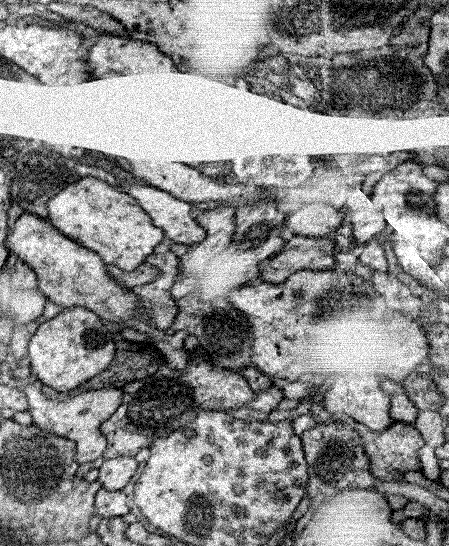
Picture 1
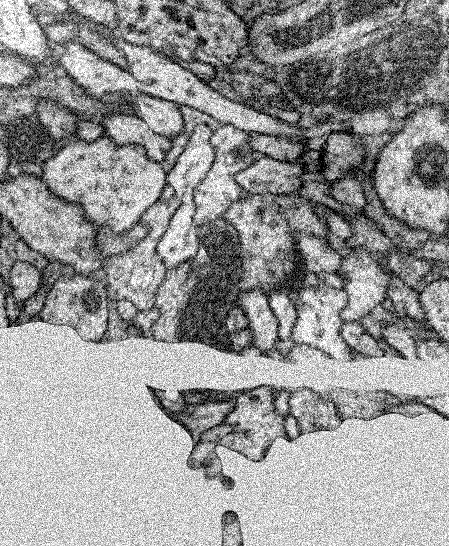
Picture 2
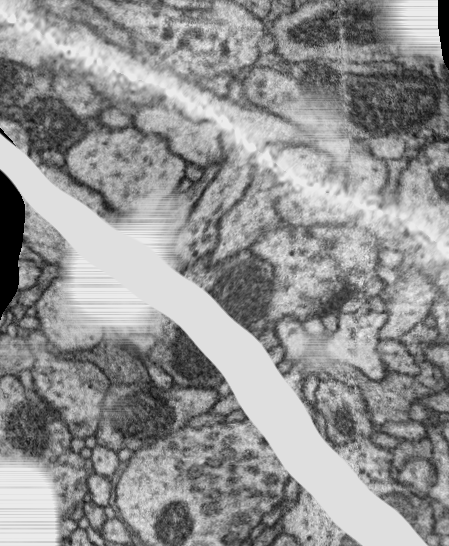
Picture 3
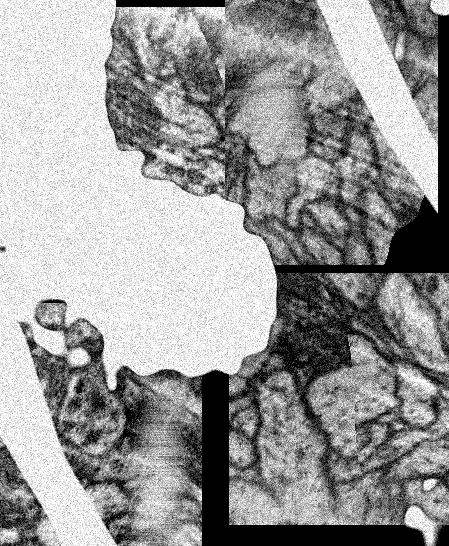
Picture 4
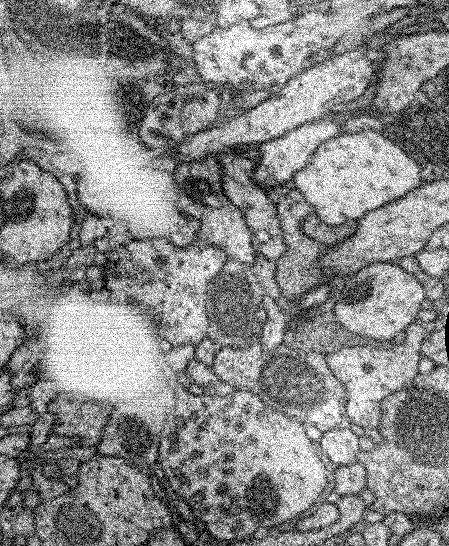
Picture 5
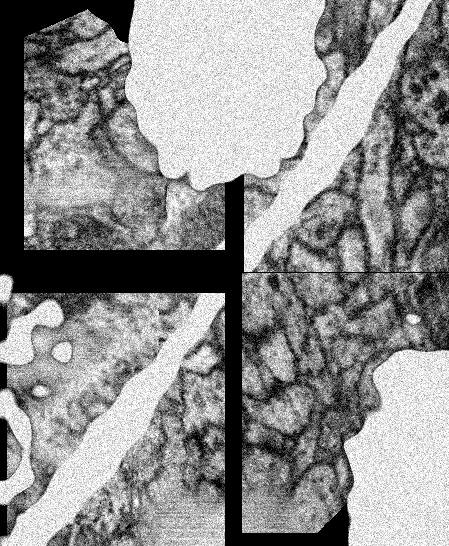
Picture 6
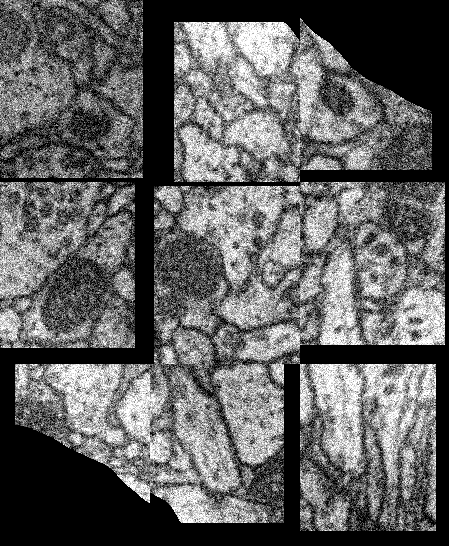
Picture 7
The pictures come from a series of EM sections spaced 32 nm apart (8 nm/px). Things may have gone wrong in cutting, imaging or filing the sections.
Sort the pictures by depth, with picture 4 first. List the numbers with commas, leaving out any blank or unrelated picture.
4, 1, 5, 7, 3, 2, 6

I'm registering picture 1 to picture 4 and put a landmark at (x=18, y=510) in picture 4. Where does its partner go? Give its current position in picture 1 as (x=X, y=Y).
(x=268, y=221)

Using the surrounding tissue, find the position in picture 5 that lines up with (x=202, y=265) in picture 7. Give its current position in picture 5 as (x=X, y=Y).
(x=222, y=296)

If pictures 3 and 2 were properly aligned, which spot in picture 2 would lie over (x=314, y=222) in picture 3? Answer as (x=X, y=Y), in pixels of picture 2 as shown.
(x=267, y=191)

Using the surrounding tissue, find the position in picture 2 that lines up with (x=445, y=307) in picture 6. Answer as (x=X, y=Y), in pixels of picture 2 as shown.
(x=368, y=83)

